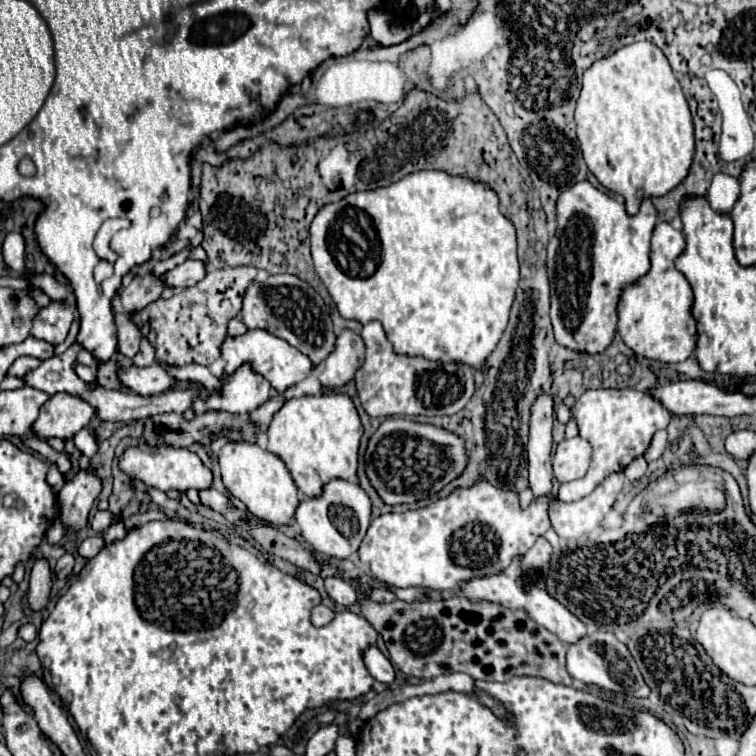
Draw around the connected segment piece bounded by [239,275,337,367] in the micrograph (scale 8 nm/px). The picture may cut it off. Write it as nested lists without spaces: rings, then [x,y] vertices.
[[[271,275],[263,283],[255,281],[255,285],[247,289],[239,317],[249,329],[265,329],[285,339],[289,345],[307,355],[313,367],[321,365],[333,353],[337,343],[337,335],[333,333],[333,323],[321,295],[295,275]]]

